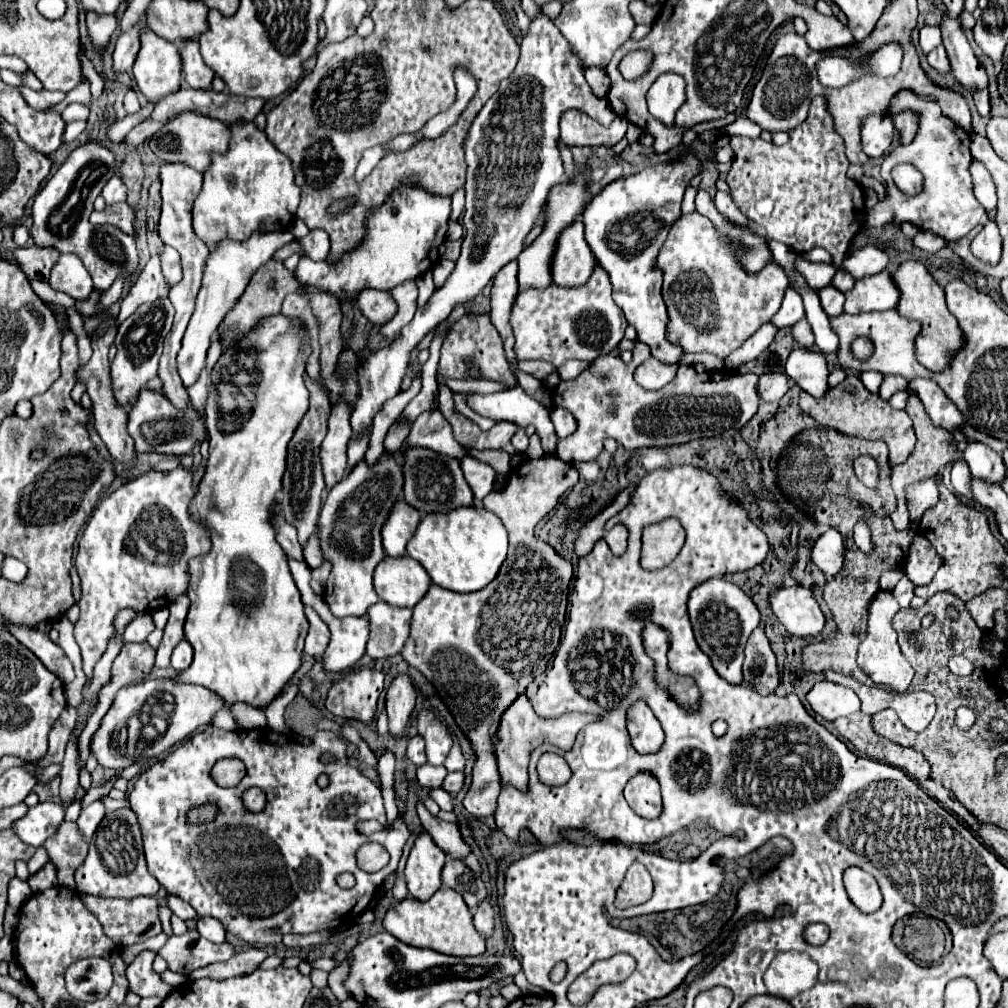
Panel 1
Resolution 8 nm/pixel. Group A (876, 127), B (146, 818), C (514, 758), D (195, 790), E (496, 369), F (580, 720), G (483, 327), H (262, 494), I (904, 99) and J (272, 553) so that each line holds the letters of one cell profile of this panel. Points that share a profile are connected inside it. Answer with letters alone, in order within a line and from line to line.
A
B D
C F
E G
H J
I

